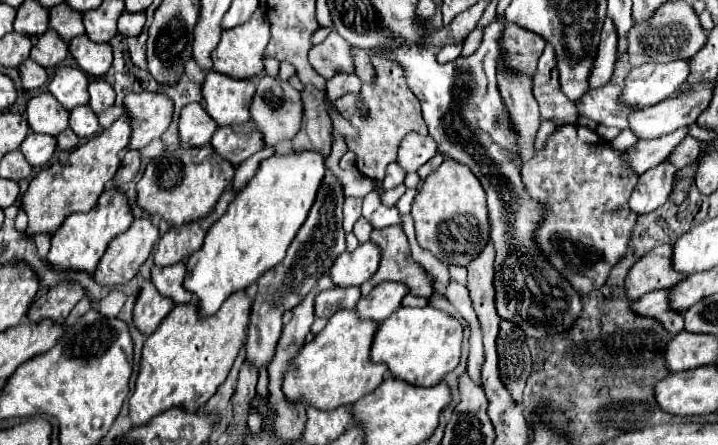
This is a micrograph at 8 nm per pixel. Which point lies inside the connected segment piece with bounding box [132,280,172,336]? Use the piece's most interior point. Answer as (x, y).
(149, 310)

